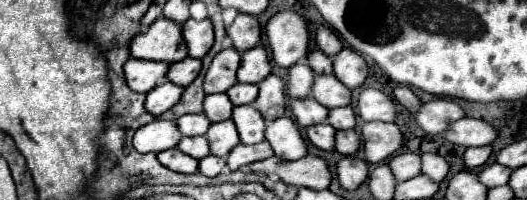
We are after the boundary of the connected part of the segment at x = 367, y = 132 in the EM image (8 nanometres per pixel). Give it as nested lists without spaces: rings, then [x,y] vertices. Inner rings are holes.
[[[384,122],[364,124],[362,140],[364,140],[366,162],[370,164],[386,162],[390,156],[396,154],[396,150],[404,142],[400,128],[396,124],[384,124]]]

